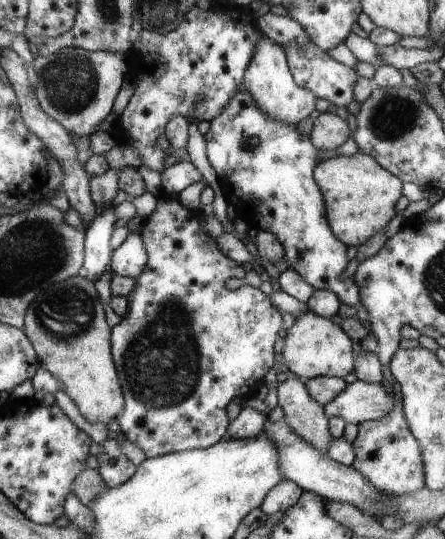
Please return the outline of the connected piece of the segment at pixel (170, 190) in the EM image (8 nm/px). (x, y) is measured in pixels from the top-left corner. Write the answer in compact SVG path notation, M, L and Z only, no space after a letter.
M179 161L161 171L161 192L169 197L177 197L185 187L203 181L203 175L199 177L199 171L189 161Z

